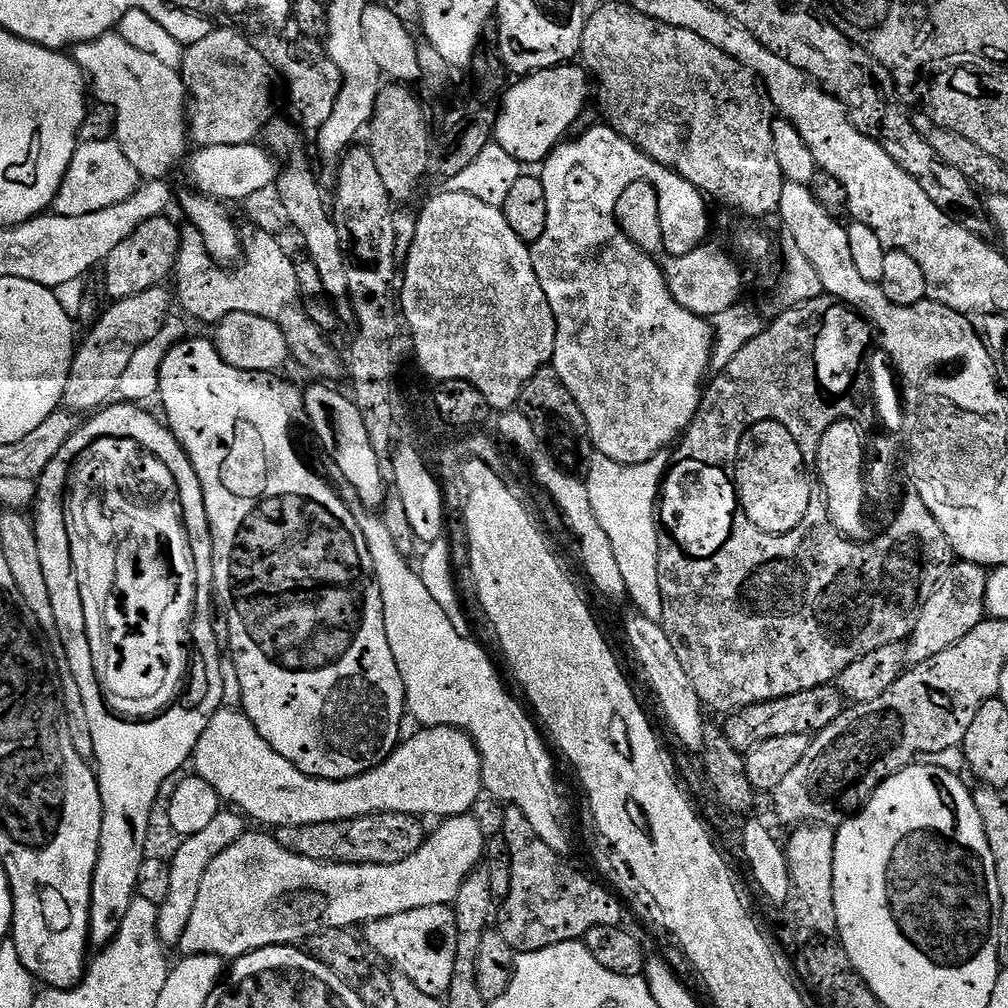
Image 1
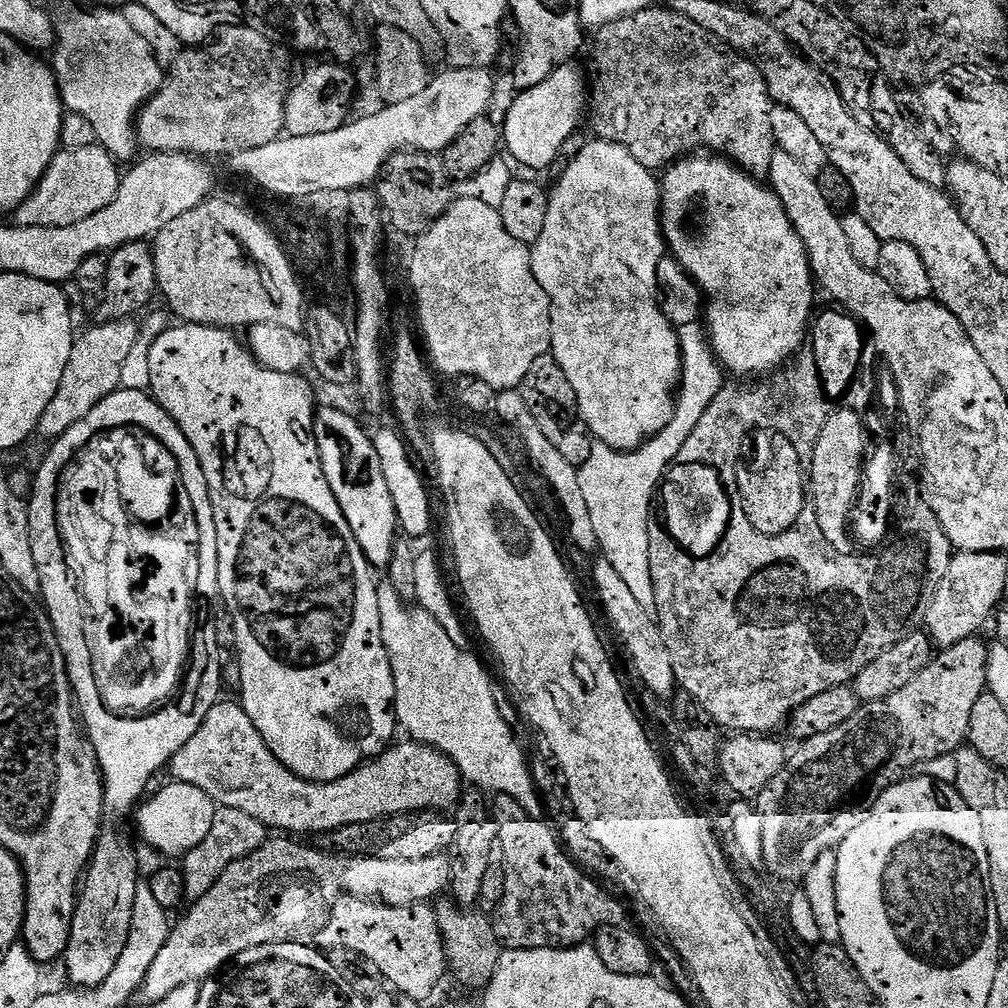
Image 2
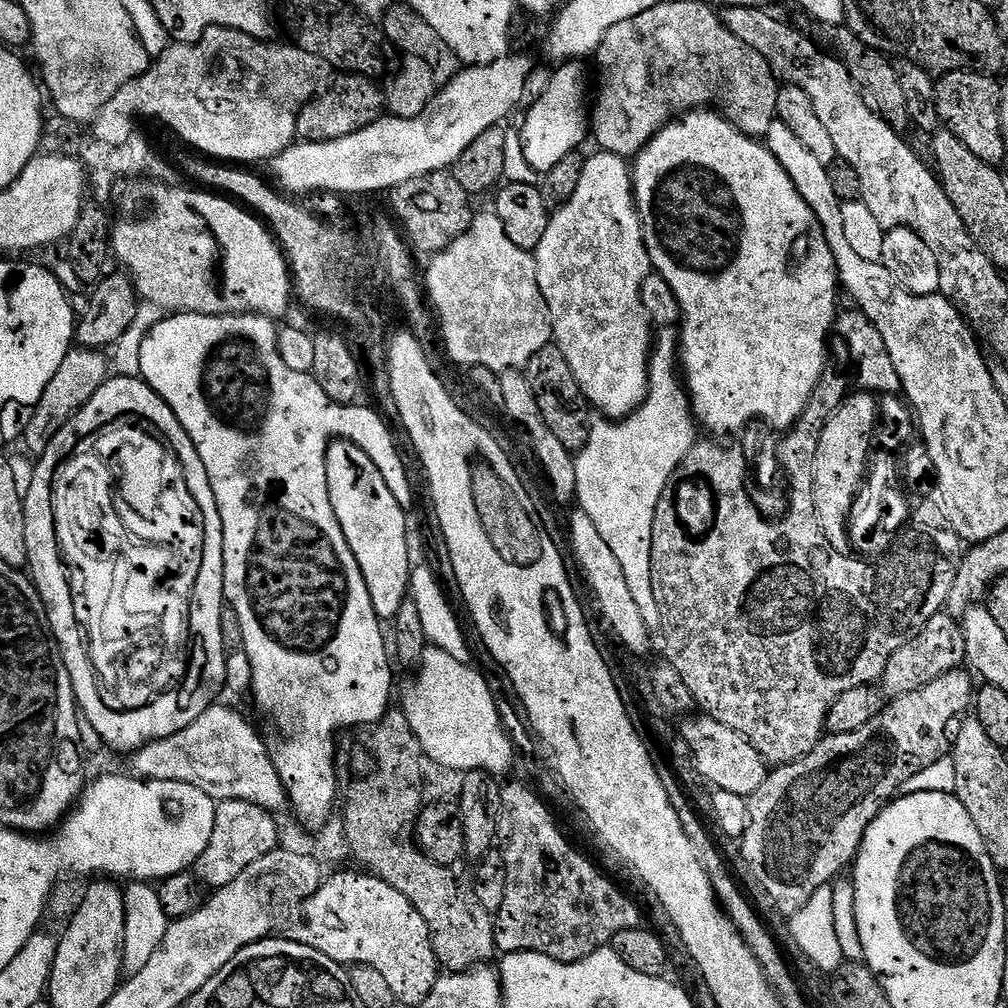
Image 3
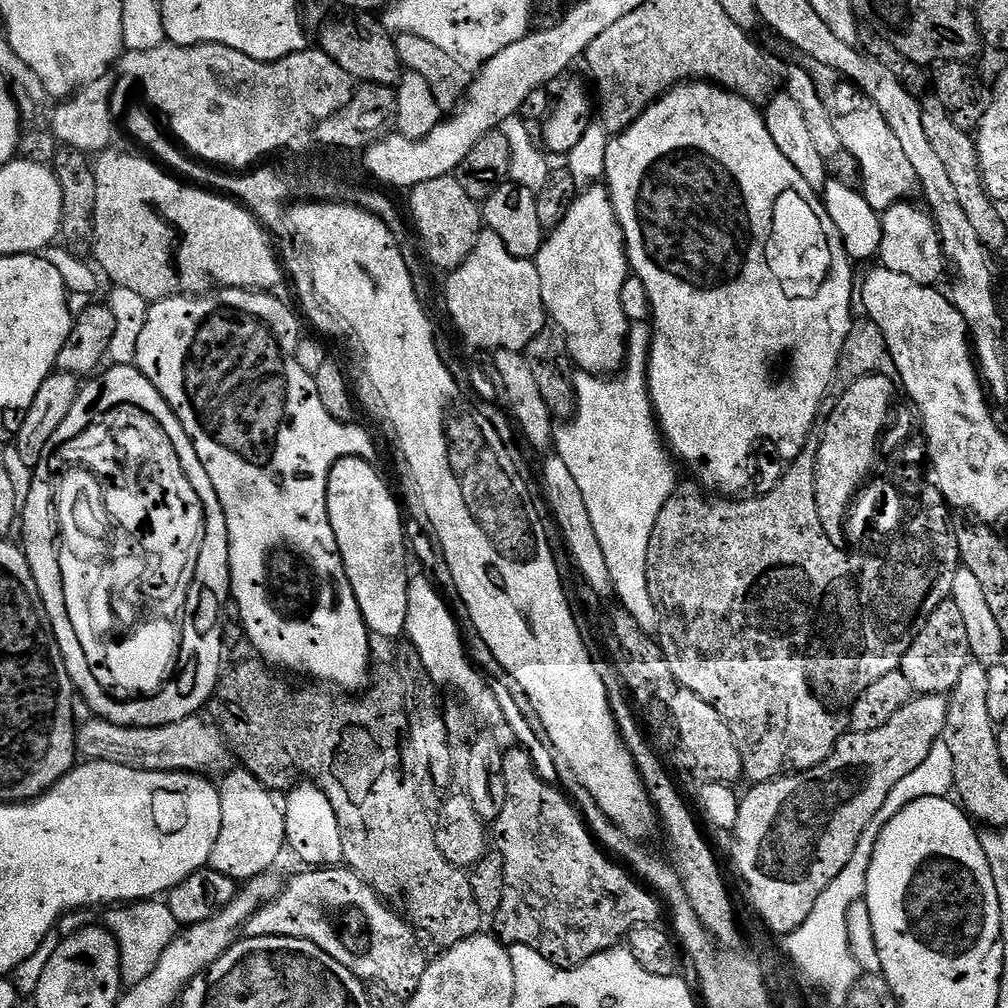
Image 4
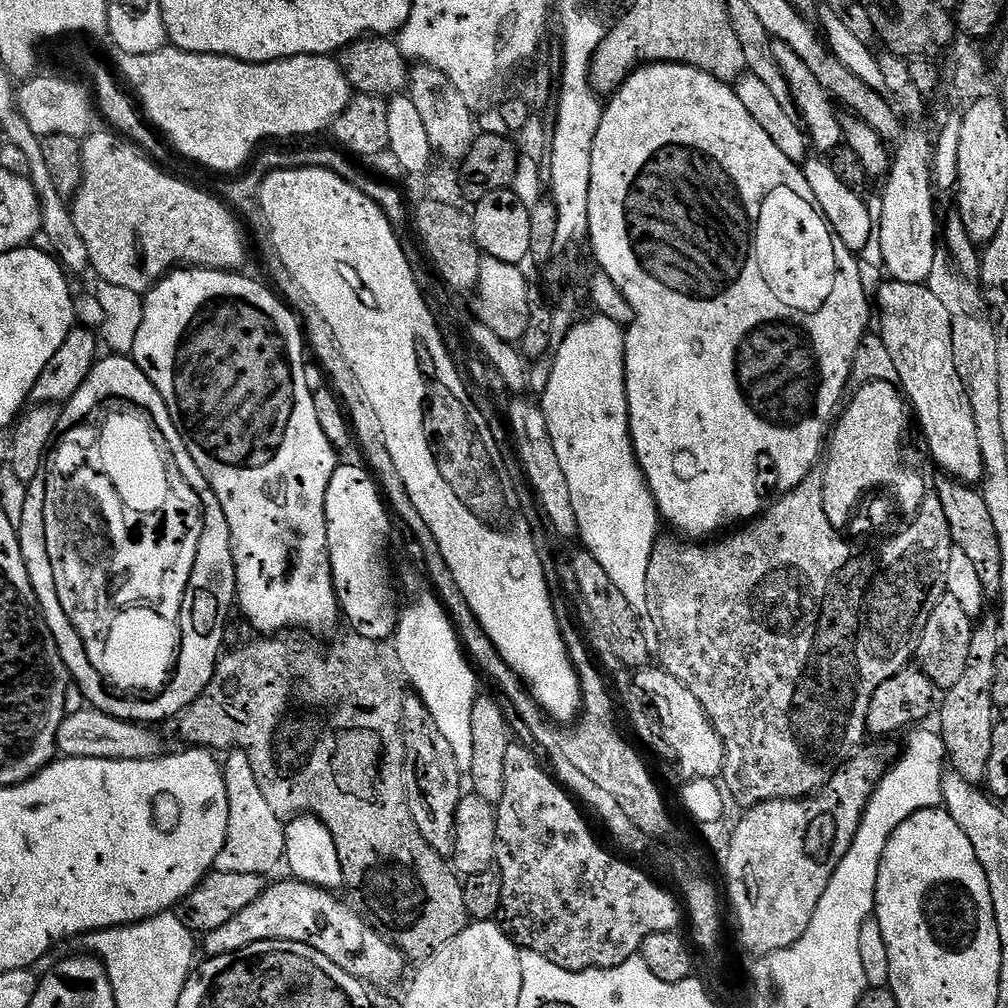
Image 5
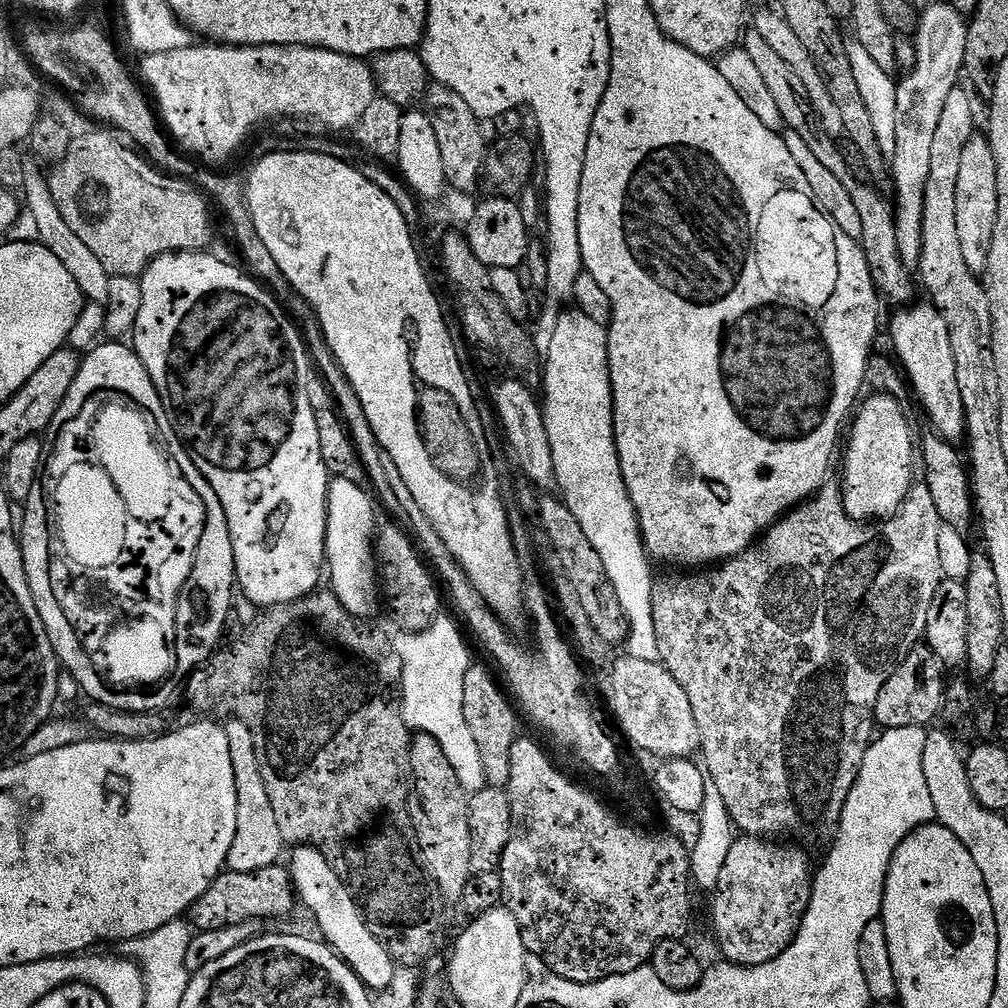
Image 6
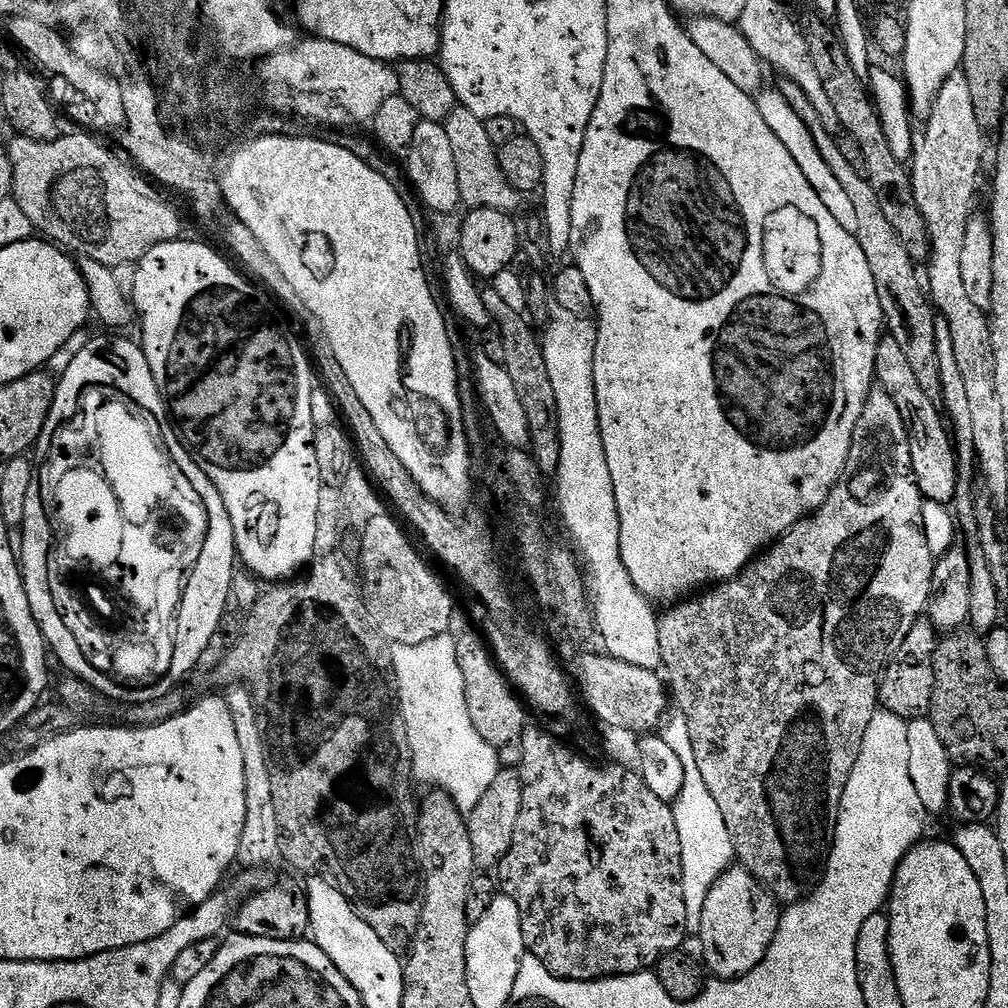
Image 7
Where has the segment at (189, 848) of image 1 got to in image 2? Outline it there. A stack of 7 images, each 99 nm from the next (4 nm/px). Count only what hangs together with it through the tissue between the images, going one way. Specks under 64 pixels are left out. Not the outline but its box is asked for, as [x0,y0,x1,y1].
[182,807,266,901]

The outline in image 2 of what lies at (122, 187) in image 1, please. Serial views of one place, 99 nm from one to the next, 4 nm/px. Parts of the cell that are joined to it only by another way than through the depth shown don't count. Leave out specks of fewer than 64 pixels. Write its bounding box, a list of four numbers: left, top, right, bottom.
[14,143,122,228]

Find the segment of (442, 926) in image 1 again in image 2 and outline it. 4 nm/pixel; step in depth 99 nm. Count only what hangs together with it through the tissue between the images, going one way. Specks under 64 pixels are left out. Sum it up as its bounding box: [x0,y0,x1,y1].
[315,894,448,1002]

